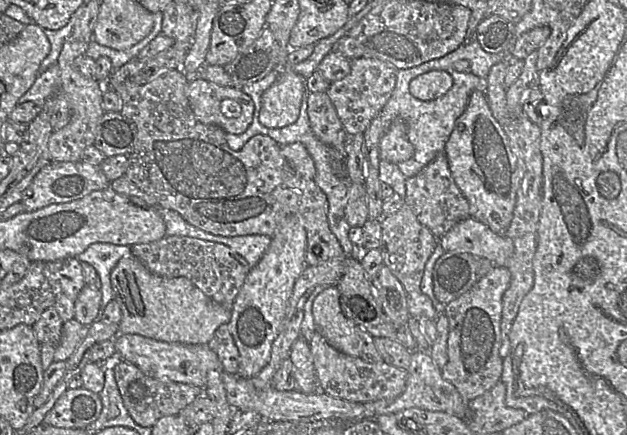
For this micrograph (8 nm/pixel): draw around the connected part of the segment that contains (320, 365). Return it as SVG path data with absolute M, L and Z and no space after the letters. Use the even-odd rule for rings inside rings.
M324 285L316 286L306 300L304 305L304 319L300 330L300 337L305 338L310 346L320 392L357 403L368 403L399 396L405 389L408 370L400 369L384 362L366 362L359 356L350 356L342 353L330 346L317 332L312 316L312 304L315 297L323 289Z

